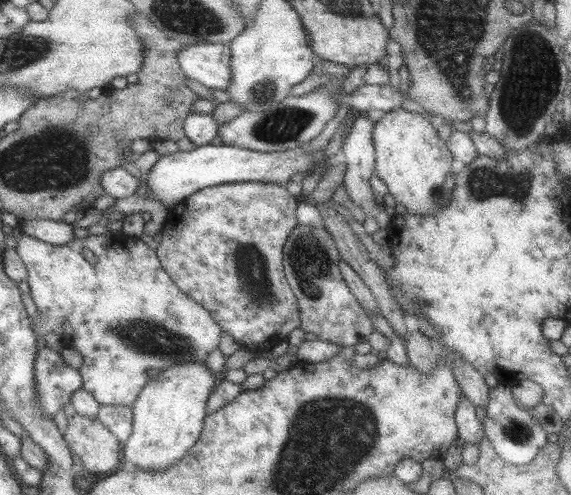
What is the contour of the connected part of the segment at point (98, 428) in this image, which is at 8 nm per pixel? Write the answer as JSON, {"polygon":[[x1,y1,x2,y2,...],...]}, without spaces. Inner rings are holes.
{"polygon":[[75,413,68,419,64,437,91,473,111,472,125,466,123,442,98,418]]}

